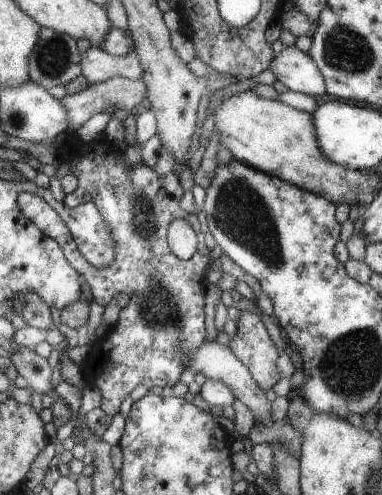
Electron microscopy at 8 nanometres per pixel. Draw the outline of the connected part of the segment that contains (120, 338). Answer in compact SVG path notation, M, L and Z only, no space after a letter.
M68 135L58 149L62 162L70 165L71 173L78 180L78 187L65 195L64 205L75 208L81 203L92 202L98 206L115 239L116 261L106 269L94 269L82 257L62 218L42 197L20 193L20 211L48 237L59 242L67 260L84 274L93 301L106 306L117 294L132 295L128 304L120 310L114 327L98 340L94 353L90 355L90 365L96 369L102 367L104 373L100 375L108 375L90 377L90 383L102 393L102 411L114 416L122 400L136 385L170 390L180 381L190 355L194 355L204 343L204 291L200 293L200 283L204 289L204 267L211 262L211 251L206 249L204 239L200 239L200 251L190 259L181 260L168 247L167 229L172 221L184 219L196 233L200 233L202 222L202 218L180 207L185 189L175 171L160 175L141 163L129 165L122 153L114 151L112 141L100 141L98 138L84 142Z

